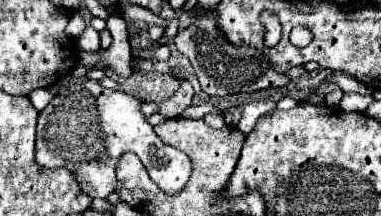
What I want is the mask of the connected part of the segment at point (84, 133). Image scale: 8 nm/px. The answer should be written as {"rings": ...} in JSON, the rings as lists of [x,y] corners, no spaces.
{"rings":[[[80,78],[76,82],[70,82],[66,88],[62,88],[52,102],[40,112],[38,116],[38,136],[36,136],[36,162],[46,168],[68,168],[72,170],[82,186],[82,192],[86,192],[90,198],[108,198],[110,192],[116,188],[116,162],[122,154],[134,152],[142,158],[150,178],[168,194],[180,192],[190,176],[190,160],[184,156],[184,152],[170,148],[162,144],[162,140],[156,136],[154,128],[146,122],[144,114],[140,112],[140,102],[132,98],[130,94],[102,88],[96,80]]]}

